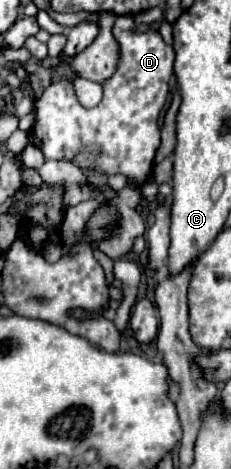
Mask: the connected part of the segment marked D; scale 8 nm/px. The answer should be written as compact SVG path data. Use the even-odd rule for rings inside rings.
M120 16L114 24L114 38L118 42L118 66L116 72L104 80L104 100L96 108L84 108L74 92L74 76L64 78L60 82L50 84L40 98L34 100L34 110L36 110L36 122L32 128L32 142L40 152L44 154L44 160L72 160L80 168L92 168L100 170L106 176L112 174L124 174L128 182L134 188L142 188L144 182L152 178L152 168L154 168L154 154L160 146L160 126L158 126L158 116L160 110L166 104L168 96L168 82L172 78L172 66L174 66L174 50L170 44L162 40L162 36L156 30L146 30L146 32L132 32L134 22L130 16ZM92 144L100 150L100 154L94 156L82 156L82 146Z

